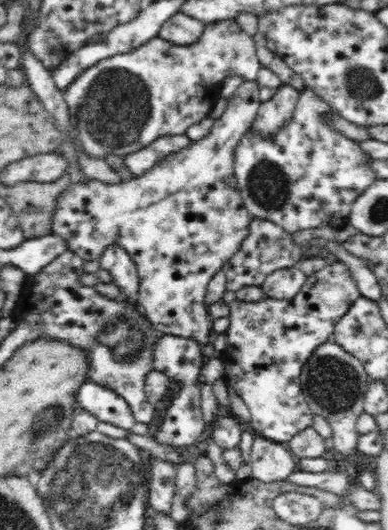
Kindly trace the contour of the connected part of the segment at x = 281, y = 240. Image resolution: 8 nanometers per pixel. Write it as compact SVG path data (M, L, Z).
M251 217L241 249L222 267L226 275L226 288L229 292L235 292L245 286L260 286L270 273L295 266L304 256L301 257L301 247L293 242L291 234L280 225L267 218Z

